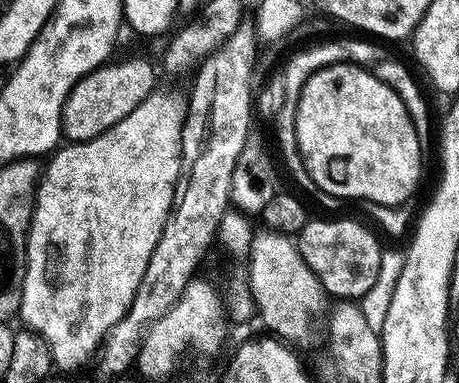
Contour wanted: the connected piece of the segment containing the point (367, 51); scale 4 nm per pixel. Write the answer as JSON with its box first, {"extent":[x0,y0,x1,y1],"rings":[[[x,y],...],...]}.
{"extent":[276,35,386,194],"rings":[[[360,35],[352,36],[356,37],[344,37],[341,41],[320,39],[315,42],[317,45],[312,45],[314,43],[305,44],[303,46],[305,49],[298,50],[284,65],[284,106],[276,113],[276,145],[280,148],[281,158],[279,157],[279,160],[282,162],[282,165],[282,160],[284,160],[284,165],[288,168],[288,173],[292,176],[293,183],[297,185],[295,188],[301,194],[315,194],[317,192],[317,187],[312,182],[312,177],[304,166],[304,160],[300,154],[298,137],[296,135],[296,104],[298,103],[300,92],[306,83],[306,79],[310,79],[310,75],[314,75],[319,69],[324,69],[328,65],[342,65],[347,63],[361,67],[372,67],[375,66],[376,62],[385,60],[386,57],[383,49],[385,46],[383,44],[377,43],[372,39],[365,39]]]}

